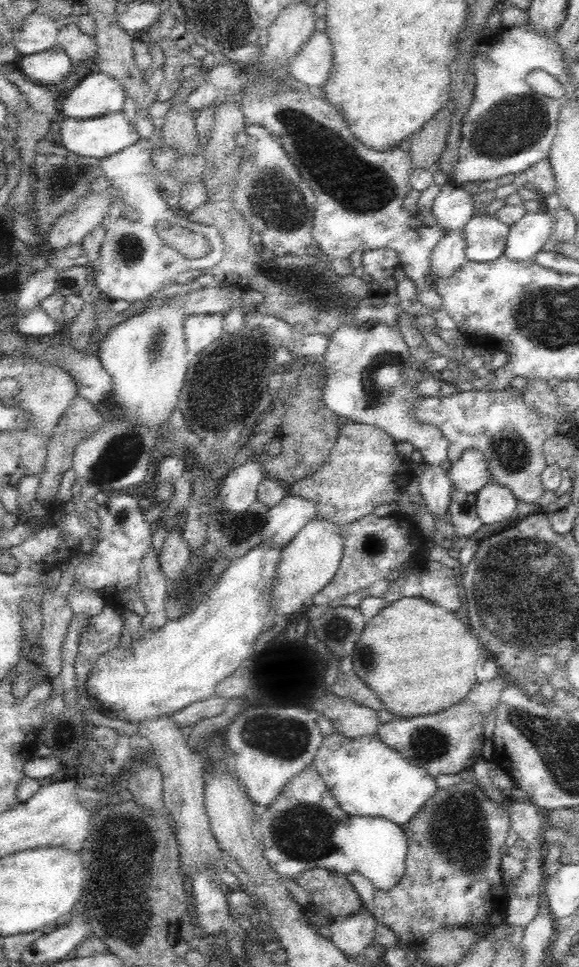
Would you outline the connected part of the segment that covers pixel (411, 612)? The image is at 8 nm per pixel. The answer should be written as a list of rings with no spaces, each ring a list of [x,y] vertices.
[[[402,597],[364,624],[351,657],[356,674],[374,691],[384,708],[397,716],[413,717],[436,714],[466,699],[477,682],[475,666],[481,655],[480,641],[468,632],[454,611],[423,598]]]

